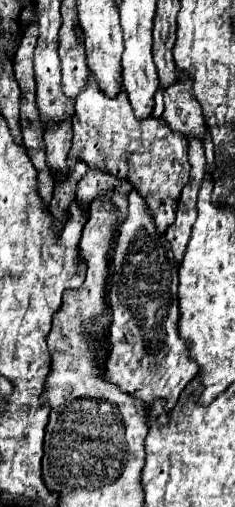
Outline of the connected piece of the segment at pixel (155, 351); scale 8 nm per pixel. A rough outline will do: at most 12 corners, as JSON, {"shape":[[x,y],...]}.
{"shape":[[134,192],[108,294],[104,378],[164,400],[198,374],[178,338],[178,268]]}

